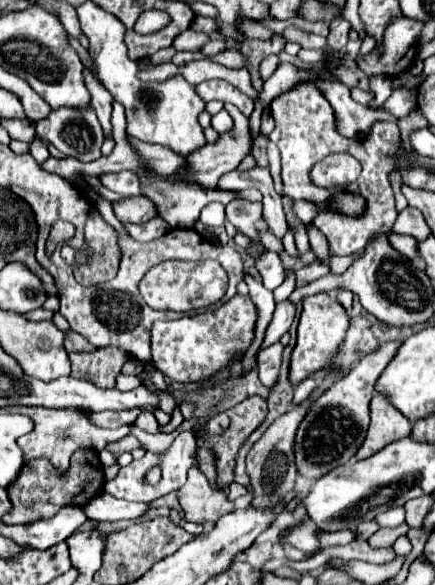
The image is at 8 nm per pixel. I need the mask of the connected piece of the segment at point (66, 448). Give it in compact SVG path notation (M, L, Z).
M18 406L18 412L30 416L36 424L30 434L20 436L20 440L18 440L18 446L26 452L26 460L46 458L58 470L68 468L68 464L70 464L68 458L71 458L78 448L88 446L88 448L100 452L110 442L118 442L118 440L122 440L130 434L130 426L120 426L116 430L94 426L88 420L88 410L84 410L84 408L30 408L30 406Z

